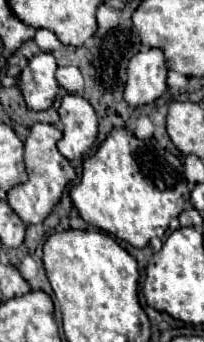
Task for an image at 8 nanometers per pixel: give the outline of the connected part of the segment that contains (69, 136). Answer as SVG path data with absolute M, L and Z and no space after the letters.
M67 94L57 112L63 130L63 138L57 142L59 152L67 160L81 158L97 138L97 116L93 106L77 94Z

